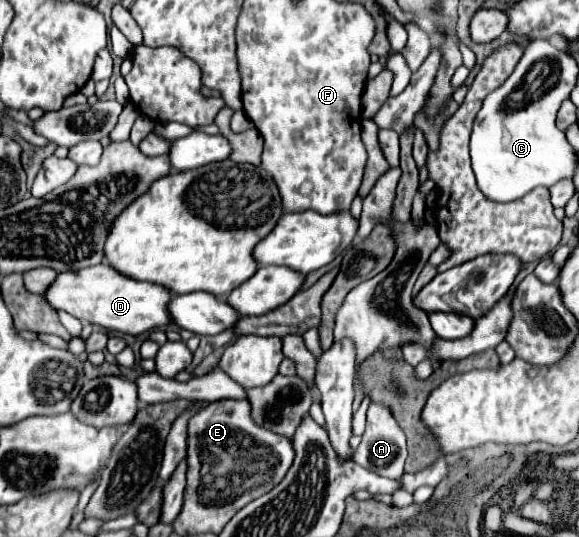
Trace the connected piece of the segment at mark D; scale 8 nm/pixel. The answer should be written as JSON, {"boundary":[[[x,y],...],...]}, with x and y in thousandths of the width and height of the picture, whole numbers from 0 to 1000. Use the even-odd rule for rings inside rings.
{"boundary":[[[185,486],[136,505],[98,508],[95,523],[71,546],[71,553],[95,579],[112,579],[133,590],[136,598],[171,605],[202,620],[240,624],[292,601],[292,590],[285,590],[285,561],[292,561],[295,546],[285,542],[285,534],[278,531],[219,520],[216,512],[202,508],[192,493],[185,493]]]}

